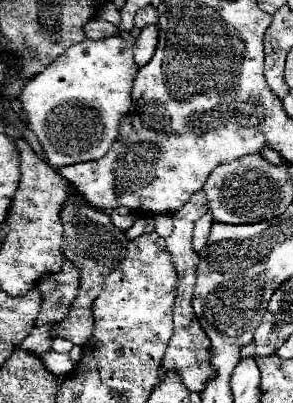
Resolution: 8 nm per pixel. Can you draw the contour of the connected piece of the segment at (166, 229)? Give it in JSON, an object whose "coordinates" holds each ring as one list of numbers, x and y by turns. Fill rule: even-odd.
{"coordinates":[[156,215,155,216,155,232,163,238,167,238,173,232,173,220,170,216]]}

